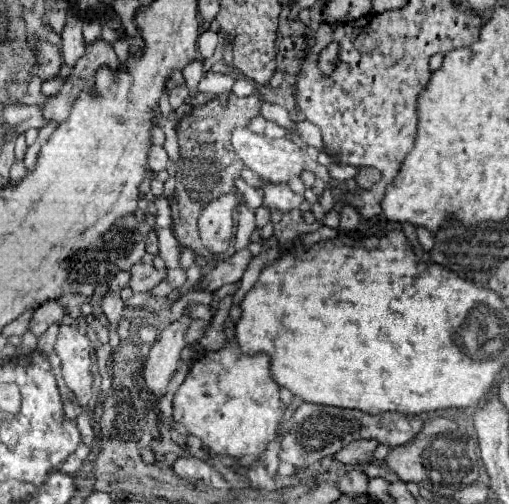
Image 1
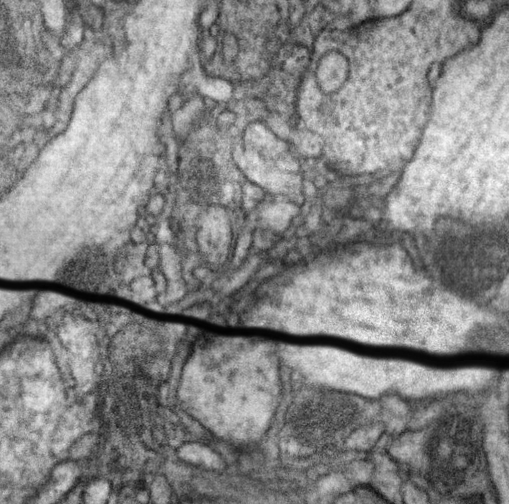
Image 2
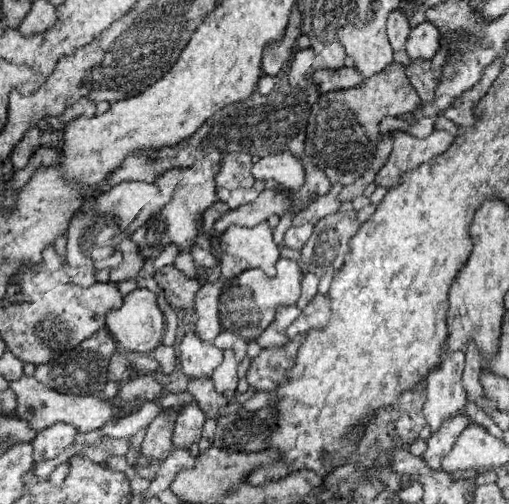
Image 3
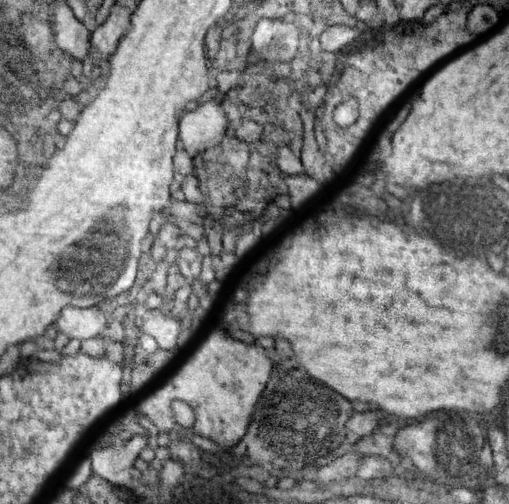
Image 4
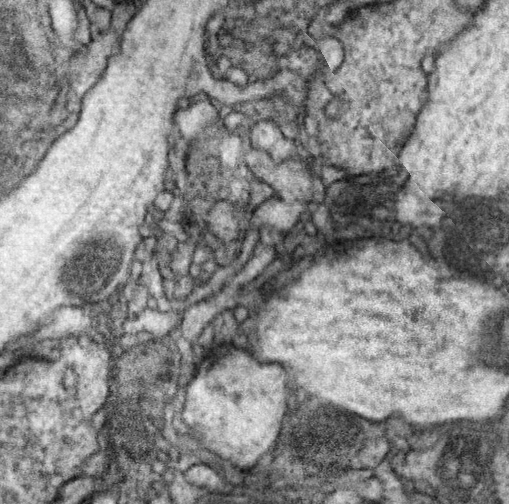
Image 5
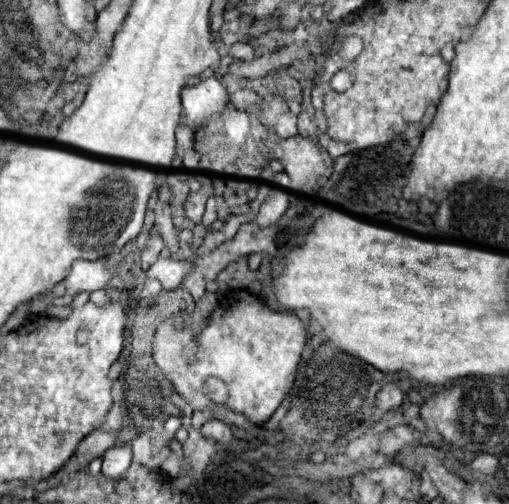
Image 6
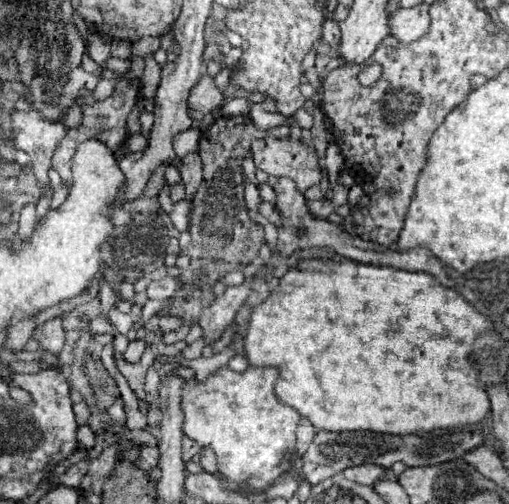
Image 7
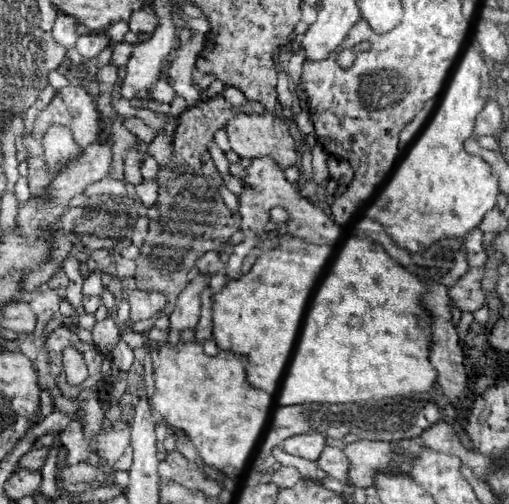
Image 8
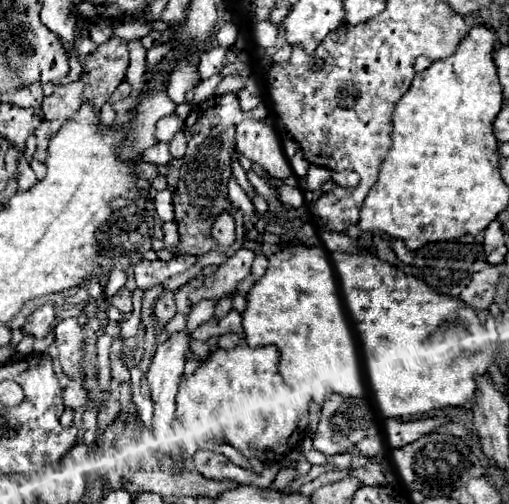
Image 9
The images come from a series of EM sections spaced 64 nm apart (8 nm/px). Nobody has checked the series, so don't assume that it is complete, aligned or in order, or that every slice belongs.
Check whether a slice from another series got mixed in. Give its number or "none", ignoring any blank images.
3

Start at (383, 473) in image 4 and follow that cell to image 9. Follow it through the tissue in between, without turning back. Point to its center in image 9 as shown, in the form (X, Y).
(371, 474)

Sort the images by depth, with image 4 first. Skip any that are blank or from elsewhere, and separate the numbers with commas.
4, 6, 5, 2, 1, 9, 7, 8

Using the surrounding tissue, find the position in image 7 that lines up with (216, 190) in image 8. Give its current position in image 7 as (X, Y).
(238, 206)

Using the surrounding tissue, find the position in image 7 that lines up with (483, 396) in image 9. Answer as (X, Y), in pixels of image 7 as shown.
(502, 419)

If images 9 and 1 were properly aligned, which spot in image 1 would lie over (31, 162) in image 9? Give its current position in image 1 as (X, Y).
(28, 164)

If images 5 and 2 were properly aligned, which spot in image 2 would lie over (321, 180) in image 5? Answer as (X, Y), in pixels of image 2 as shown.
(313, 182)

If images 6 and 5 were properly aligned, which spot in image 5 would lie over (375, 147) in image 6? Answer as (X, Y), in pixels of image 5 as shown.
(369, 173)

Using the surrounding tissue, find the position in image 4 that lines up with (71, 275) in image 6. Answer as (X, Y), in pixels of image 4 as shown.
(61, 320)

